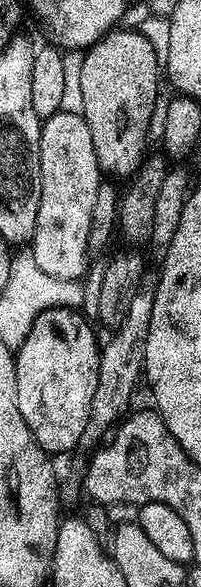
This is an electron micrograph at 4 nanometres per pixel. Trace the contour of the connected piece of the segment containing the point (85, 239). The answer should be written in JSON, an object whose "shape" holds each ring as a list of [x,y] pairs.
{"shape":[[[60,110],[52,118],[42,123],[43,131],[39,141],[41,160],[41,204],[37,208],[35,236],[29,243],[30,257],[35,259],[41,272],[57,276],[57,280],[70,282],[82,279],[87,270],[87,254],[91,250],[90,232],[93,224],[93,204],[97,201],[97,188],[101,181],[101,171],[97,152],[93,152],[93,136],[89,136],[89,124],[85,124],[82,114],[70,114]]]}

